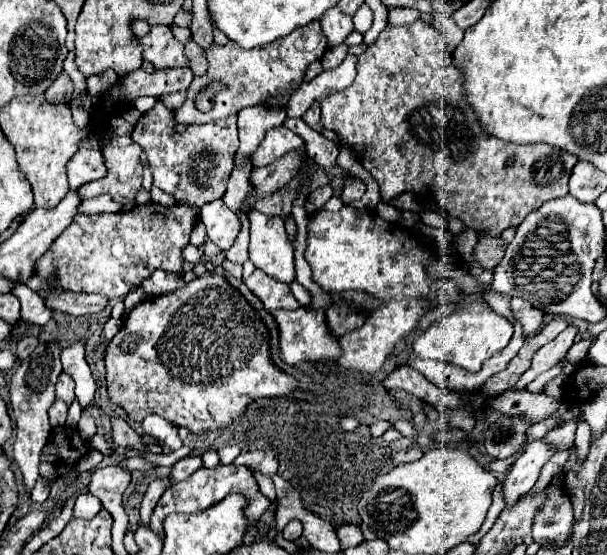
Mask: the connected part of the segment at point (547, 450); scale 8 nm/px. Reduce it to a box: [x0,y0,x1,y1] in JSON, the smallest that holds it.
[503,438,557,506]

